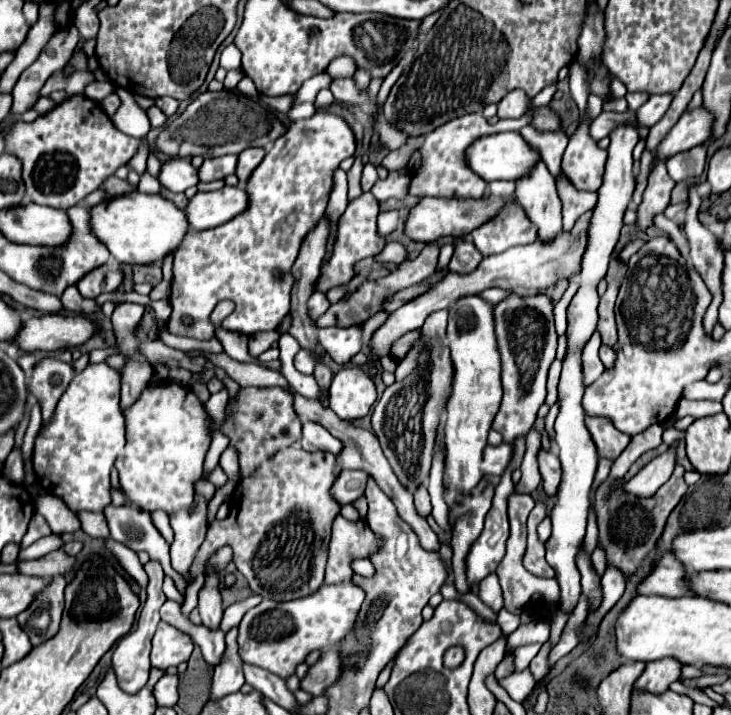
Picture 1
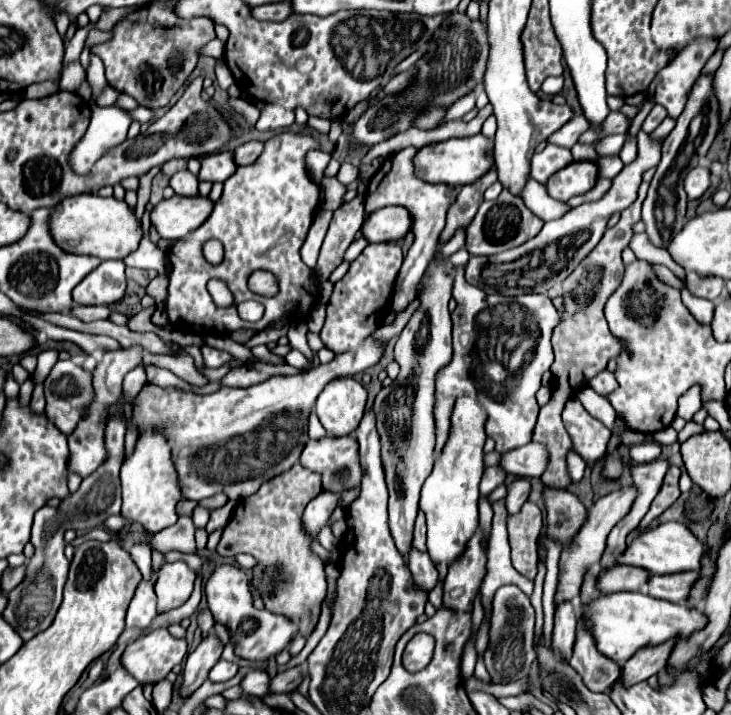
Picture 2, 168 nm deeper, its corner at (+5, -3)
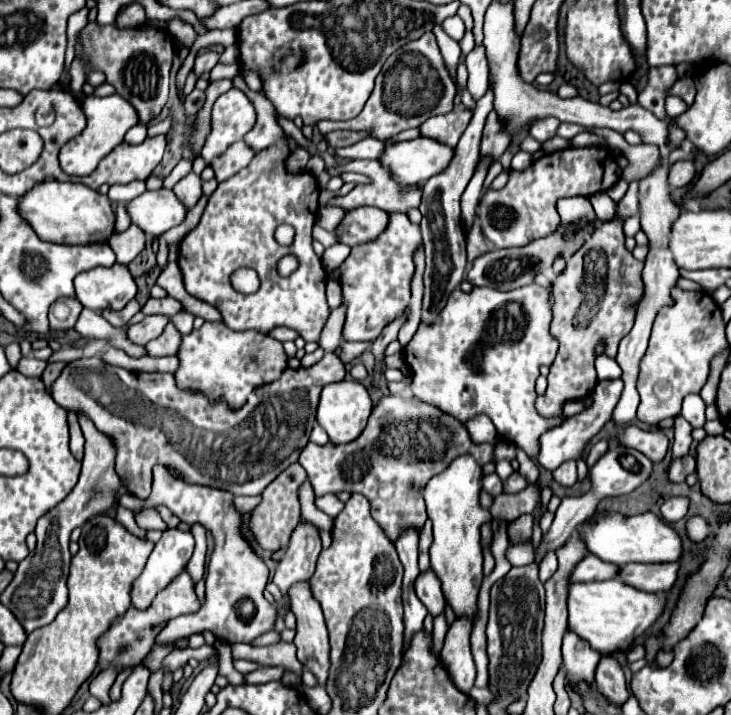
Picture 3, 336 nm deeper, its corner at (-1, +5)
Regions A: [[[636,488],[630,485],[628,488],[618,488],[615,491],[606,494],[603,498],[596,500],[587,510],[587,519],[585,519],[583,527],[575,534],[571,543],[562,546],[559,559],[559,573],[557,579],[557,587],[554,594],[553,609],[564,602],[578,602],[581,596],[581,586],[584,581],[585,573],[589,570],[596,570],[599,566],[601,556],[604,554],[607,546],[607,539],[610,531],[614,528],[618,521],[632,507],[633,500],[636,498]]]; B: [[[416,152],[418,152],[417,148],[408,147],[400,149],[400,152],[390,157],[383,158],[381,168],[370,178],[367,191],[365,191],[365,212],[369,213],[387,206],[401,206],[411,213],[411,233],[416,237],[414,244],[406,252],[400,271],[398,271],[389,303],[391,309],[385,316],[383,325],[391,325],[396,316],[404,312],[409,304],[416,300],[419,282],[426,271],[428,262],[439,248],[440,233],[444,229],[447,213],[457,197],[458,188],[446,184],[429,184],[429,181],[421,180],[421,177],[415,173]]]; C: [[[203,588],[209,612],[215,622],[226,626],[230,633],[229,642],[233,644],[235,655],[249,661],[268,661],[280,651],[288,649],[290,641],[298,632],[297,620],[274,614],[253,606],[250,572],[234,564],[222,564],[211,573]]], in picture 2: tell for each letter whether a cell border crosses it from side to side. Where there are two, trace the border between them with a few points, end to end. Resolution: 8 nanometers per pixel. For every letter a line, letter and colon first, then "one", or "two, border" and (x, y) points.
A: one
B: one
C: one

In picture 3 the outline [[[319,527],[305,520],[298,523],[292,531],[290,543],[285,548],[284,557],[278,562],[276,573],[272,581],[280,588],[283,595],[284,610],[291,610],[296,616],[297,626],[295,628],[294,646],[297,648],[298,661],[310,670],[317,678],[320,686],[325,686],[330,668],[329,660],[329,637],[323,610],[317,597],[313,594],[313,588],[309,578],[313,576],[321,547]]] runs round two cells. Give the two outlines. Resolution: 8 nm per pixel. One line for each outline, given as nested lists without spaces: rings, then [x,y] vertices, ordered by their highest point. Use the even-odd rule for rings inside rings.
[[[305,520],[292,531],[284,557],[278,562],[272,581],[283,595],[284,610],[289,609],[287,591],[290,585],[313,576],[321,547],[319,527]]]
[[[304,580],[290,585],[289,591],[287,591],[287,603],[289,605],[288,610],[291,610],[296,616],[296,636],[293,644],[297,648],[298,661],[305,666],[305,669],[314,674],[320,686],[325,686],[330,668],[329,637],[321,604],[313,594],[310,581]]]

